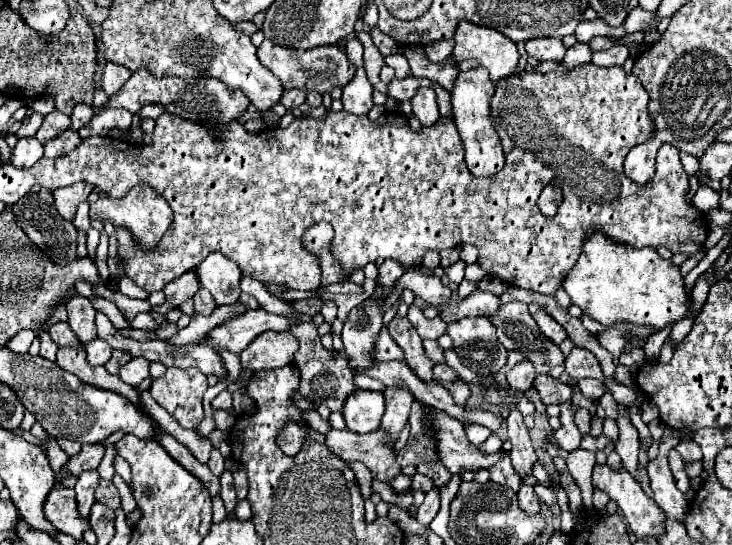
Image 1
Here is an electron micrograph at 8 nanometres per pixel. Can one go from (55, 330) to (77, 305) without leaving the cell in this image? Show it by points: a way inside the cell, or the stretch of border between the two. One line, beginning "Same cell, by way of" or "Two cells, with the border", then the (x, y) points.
Two cells, with the border (67, 322), (67, 324), (71, 327), (73, 334), (77, 336), (77, 338), (81, 341), (81, 344)

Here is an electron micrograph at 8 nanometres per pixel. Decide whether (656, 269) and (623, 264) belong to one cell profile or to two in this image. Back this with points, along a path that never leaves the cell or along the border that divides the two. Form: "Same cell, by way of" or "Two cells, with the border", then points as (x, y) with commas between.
Same cell, by way of (656, 274)

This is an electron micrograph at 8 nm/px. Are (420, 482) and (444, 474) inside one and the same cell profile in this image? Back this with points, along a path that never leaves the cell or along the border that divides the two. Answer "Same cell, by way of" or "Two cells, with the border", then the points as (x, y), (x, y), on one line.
Two cells, with the border (418, 472), (432, 479), (432, 481), (434, 481), (435, 488)

